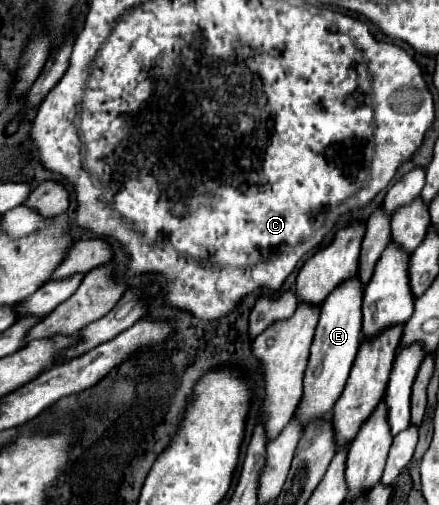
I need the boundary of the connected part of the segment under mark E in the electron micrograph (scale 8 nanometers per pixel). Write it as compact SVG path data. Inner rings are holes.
M355 273L355 277L349 277L343 283L339 283L335 291L321 305L321 317L319 317L315 339L311 345L311 357L309 357L309 365L307 365L305 381L303 381L303 397L295 411L301 425L313 419L327 417L343 391L343 385L349 377L349 371L351 371L351 365L353 365L353 359L357 355L361 335L363 335L361 333L363 289L365 289L363 281L359 273Z

